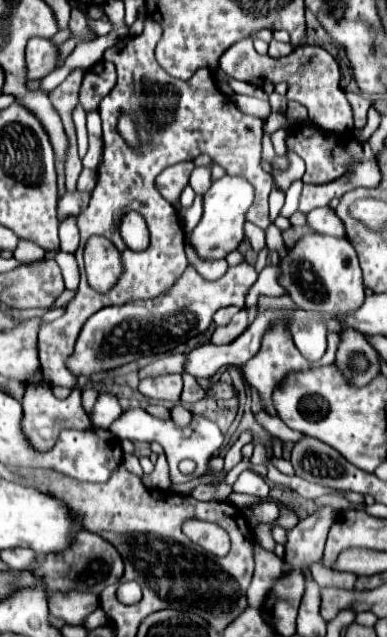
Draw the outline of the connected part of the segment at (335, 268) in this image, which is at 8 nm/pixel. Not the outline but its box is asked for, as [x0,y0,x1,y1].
[279,232,365,316]

